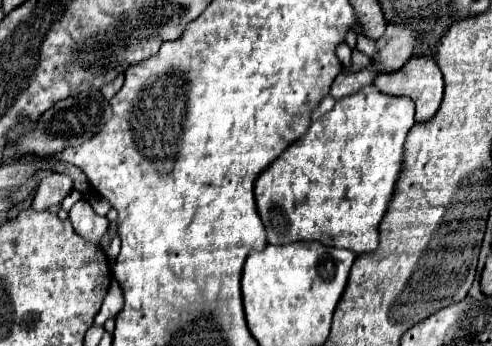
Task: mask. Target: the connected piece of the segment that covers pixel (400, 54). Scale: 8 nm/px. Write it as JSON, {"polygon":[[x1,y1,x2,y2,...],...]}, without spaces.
{"polygon":[[387,25,383,37,377,41,377,55,371,63,381,69,381,73,391,73,401,69,413,55,413,45,417,43,417,31,403,25]]}

